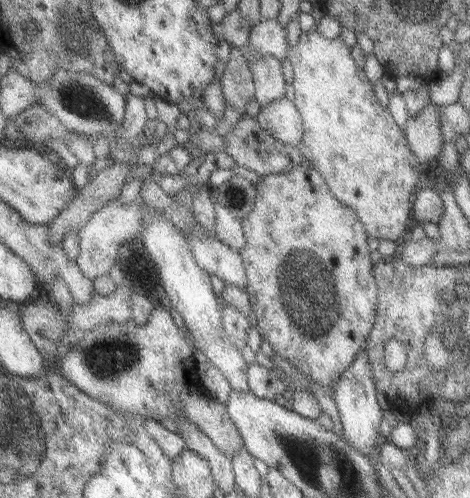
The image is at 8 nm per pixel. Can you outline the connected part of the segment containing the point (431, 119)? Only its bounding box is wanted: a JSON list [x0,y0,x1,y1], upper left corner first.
[402,103,441,166]

